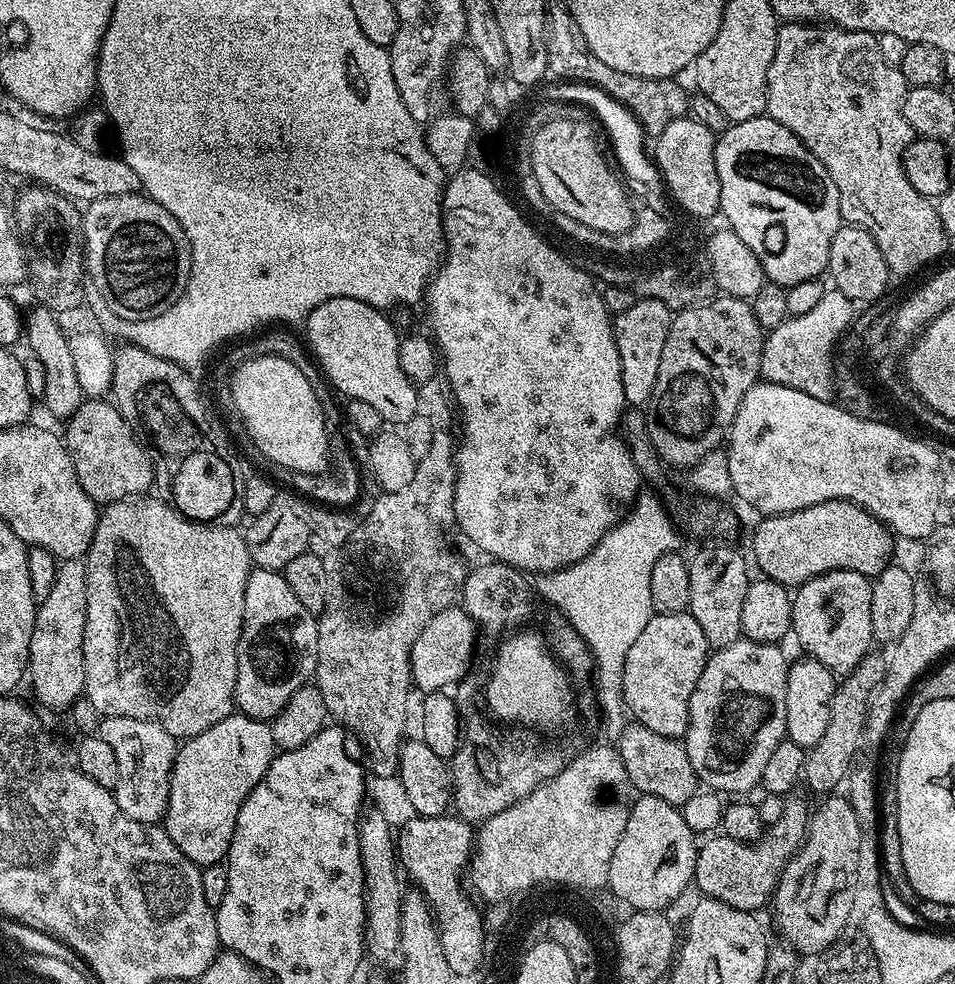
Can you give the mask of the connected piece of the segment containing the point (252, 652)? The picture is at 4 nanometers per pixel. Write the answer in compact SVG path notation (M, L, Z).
M253 567L246 582L244 629L238 646L235 707L255 720L271 721L300 688L316 675L317 617L302 602L279 571Z

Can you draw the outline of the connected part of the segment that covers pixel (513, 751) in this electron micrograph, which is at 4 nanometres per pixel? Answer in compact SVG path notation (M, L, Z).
M465 711L462 716L463 735L476 752L464 742L450 757L454 812L461 820L469 822L489 820L494 814L514 806L514 802L555 778L566 763L563 750L552 744L540 744L541 737L535 731L524 726L507 730L492 728L493 721L481 712Z

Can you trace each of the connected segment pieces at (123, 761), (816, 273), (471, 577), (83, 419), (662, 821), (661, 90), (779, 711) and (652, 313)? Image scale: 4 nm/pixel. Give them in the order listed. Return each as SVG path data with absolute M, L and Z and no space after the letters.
M105 716L99 721L102 742L110 742L118 758L118 782L114 795L122 814L134 822L160 824L170 798L170 778L178 751L177 737L172 736L156 720L129 716Z
M767 114L755 116L749 120L738 120L729 123L727 126L729 128L724 133L719 133L716 141L716 169L718 170L718 182L720 183L720 212L722 216L728 219L725 220L727 227L731 228L734 234L738 234L738 238L742 238L742 242L746 242L746 246L750 246L750 250L754 250L754 258L758 258L758 262L762 262L762 270L771 283L779 284L781 288L787 290L794 287L798 282L823 277L830 258L830 242L842 223L840 195L834 186L834 182L830 182L830 174L826 174L826 166L822 166L822 162L818 162L818 158L814 158L814 154L810 154L810 150L806 150L804 143L790 130L786 130L786 126L782 126Z
M486 562L476 569L469 571L464 578L464 588L458 600L468 616L479 629L509 628L524 626L528 619L536 612L538 597L533 581L527 580L525 573L519 568L501 562Z
M88 398L66 421L68 433L62 439L72 455L74 470L82 490L90 494L97 505L107 506L116 500L140 498L154 484L154 465L147 448L124 421L124 415L108 398Z
M643 794L635 797L634 803L628 810L628 821L626 822L626 830L622 830L622 838L618 838L618 846L614 846L614 858L610 858L610 874L608 875L607 887L612 888L612 892L624 904L629 904L629 909L638 912L664 912L668 907L687 890L688 884L693 883L693 876L695 874L695 862L698 849L698 840L694 833L690 830L690 826L686 826L684 821L683 811L675 804L667 804L662 802L662 798L654 798L653 796L646 796Z
M557 6L553 12L551 9L547 13L546 24L550 29L546 36L546 45L556 72L565 76L582 76L584 79L596 80L602 91L632 112L649 137L660 136L670 122L680 116L689 115L688 92L679 84L681 82L679 79L642 78L634 74L622 74L622 70L614 70L614 66L606 66L606 62L599 60L588 49L586 38L582 38L582 30L578 30L575 18L563 7Z
M741 638L709 655L702 678L698 678L694 694L690 694L688 731L684 733L682 743L688 752L690 766L696 771L697 781L711 791L746 793L750 786L760 782L770 754L774 754L775 748L786 739L786 678L790 660L784 657L782 649L780 644L763 644Z
M637 298L630 310L615 313L612 337L618 348L625 405L644 406L652 399L658 362L662 362L662 346L666 346L666 334L670 334L673 315L673 309L662 302L643 298Z

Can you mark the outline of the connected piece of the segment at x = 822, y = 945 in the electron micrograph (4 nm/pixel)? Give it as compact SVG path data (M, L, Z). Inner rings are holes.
M832 794L821 800L824 801L817 808L815 805L811 813L803 844L781 870L770 901L771 907L776 907L776 924L785 936L781 937L789 948L800 954L826 951L834 938L847 928L853 905L852 884L859 846L857 814L843 794Z

